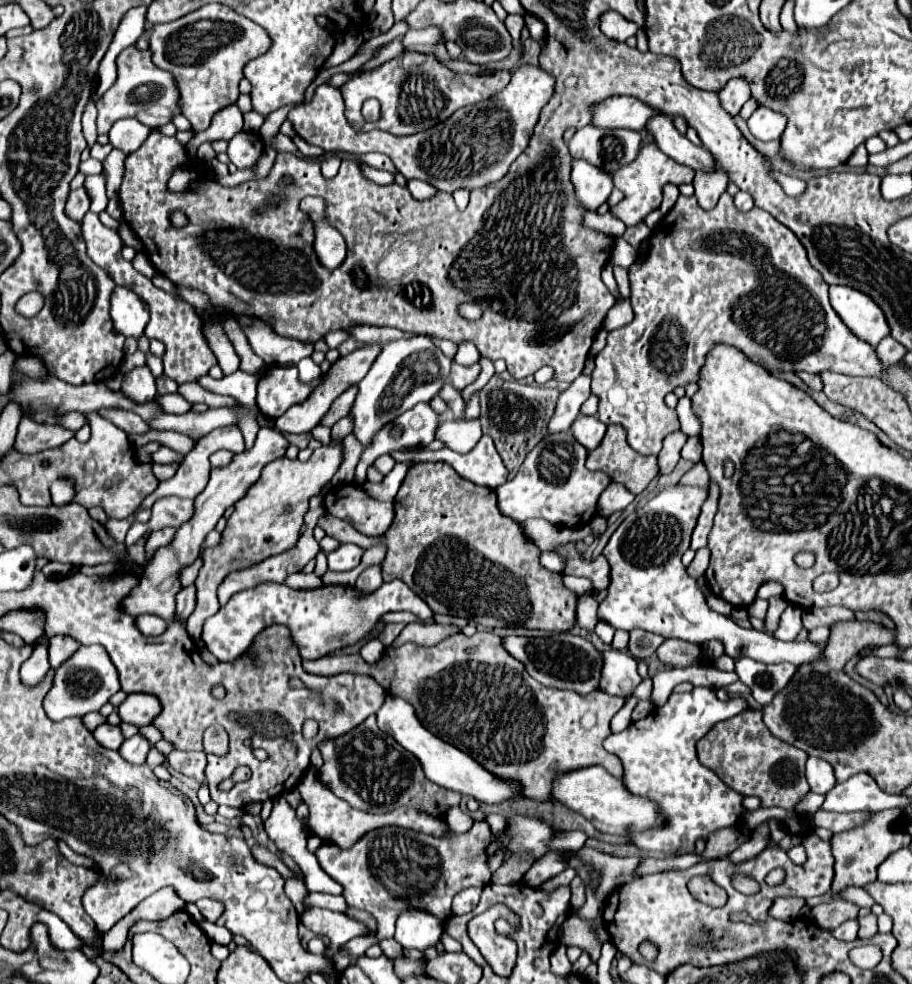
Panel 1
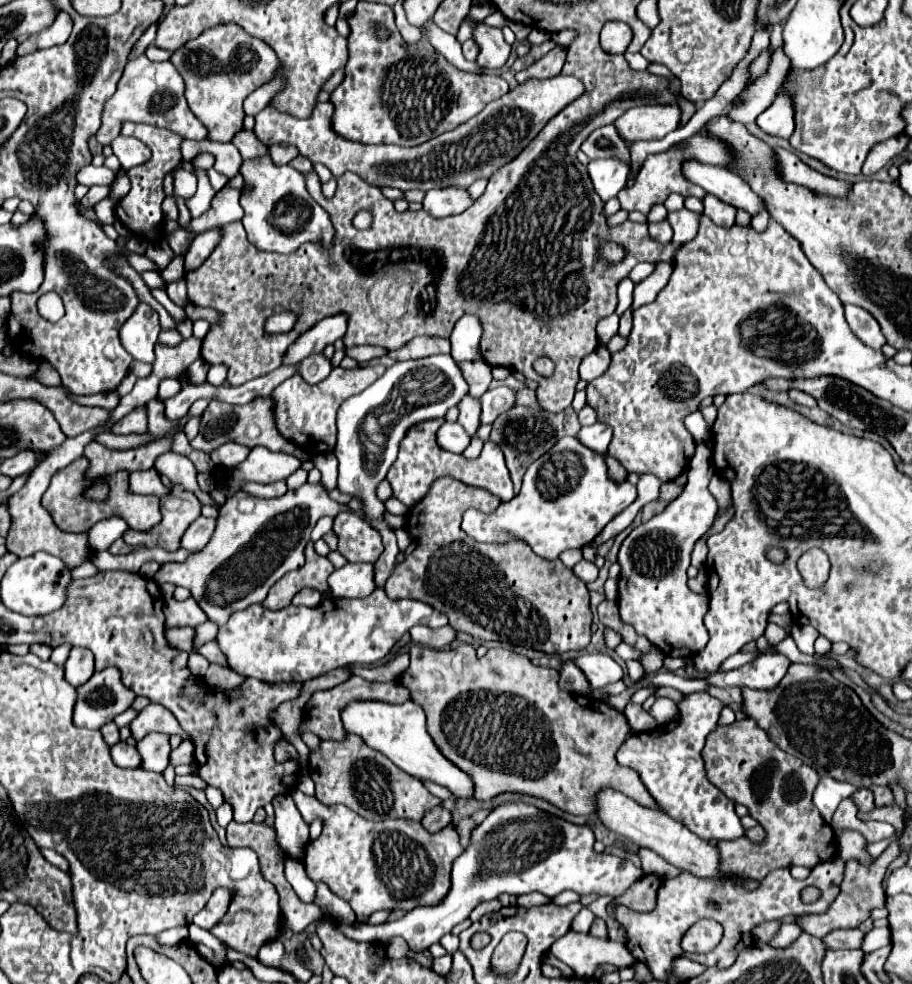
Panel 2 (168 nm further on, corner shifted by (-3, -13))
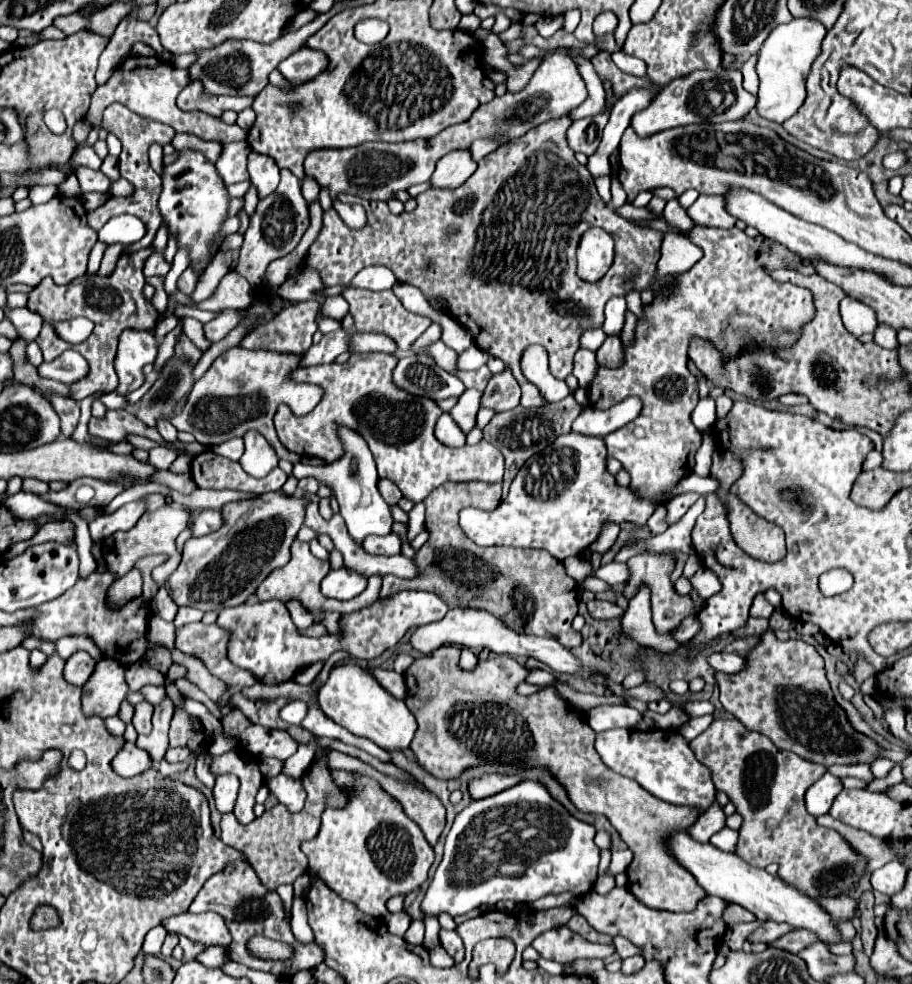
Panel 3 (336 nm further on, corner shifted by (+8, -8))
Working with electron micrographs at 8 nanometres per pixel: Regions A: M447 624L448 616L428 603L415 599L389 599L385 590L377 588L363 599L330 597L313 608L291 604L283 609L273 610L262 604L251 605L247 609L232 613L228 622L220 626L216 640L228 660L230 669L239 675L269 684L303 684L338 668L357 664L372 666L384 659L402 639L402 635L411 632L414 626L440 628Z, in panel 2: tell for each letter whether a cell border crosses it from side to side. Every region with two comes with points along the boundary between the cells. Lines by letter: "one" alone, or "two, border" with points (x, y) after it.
A: one

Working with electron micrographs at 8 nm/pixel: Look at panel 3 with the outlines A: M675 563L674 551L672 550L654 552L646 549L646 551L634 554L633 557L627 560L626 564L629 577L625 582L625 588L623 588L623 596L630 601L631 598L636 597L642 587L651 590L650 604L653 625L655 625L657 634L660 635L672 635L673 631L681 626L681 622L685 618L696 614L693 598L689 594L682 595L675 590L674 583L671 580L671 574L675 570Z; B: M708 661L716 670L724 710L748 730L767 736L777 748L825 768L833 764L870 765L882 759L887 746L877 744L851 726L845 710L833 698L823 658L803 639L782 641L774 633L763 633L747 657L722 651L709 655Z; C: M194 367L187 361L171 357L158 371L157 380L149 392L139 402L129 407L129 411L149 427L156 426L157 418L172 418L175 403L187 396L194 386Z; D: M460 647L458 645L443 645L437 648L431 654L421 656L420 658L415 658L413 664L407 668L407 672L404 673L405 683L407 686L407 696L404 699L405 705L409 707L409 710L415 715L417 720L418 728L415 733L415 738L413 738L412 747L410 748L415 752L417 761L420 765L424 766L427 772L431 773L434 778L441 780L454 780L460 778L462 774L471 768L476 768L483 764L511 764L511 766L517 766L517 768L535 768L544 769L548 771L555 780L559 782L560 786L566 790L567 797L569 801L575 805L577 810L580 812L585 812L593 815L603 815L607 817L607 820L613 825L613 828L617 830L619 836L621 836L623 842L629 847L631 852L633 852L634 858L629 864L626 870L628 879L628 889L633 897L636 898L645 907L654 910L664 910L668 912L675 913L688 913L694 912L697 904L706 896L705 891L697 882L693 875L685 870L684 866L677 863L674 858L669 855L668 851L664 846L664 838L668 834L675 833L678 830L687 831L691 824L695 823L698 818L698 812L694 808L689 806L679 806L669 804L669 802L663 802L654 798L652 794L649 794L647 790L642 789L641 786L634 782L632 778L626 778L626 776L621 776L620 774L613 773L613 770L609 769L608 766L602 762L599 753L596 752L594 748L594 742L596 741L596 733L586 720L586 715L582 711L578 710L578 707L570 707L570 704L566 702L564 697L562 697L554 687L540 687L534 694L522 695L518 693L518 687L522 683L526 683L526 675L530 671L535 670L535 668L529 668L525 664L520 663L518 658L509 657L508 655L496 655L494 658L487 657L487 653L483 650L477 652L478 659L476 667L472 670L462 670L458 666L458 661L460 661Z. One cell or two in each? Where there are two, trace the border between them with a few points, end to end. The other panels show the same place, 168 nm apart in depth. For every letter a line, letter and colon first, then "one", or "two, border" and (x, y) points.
A: one
B: two, border (746, 657), (747, 667), (737, 673), (716, 671)
C: one
D: one

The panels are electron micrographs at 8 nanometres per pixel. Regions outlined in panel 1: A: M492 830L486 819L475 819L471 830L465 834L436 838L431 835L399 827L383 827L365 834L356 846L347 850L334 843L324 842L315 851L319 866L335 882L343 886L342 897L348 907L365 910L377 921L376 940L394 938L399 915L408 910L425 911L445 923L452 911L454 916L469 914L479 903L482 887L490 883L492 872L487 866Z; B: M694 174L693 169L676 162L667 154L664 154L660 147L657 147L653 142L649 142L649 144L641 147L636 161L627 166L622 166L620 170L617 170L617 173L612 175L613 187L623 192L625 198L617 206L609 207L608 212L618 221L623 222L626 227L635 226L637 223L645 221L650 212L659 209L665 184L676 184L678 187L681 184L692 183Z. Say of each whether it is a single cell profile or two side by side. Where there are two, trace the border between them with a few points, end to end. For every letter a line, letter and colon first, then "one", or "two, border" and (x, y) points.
A: two, border (481, 887), (470, 885), (461, 889), (452, 898), (452, 910)
B: one

